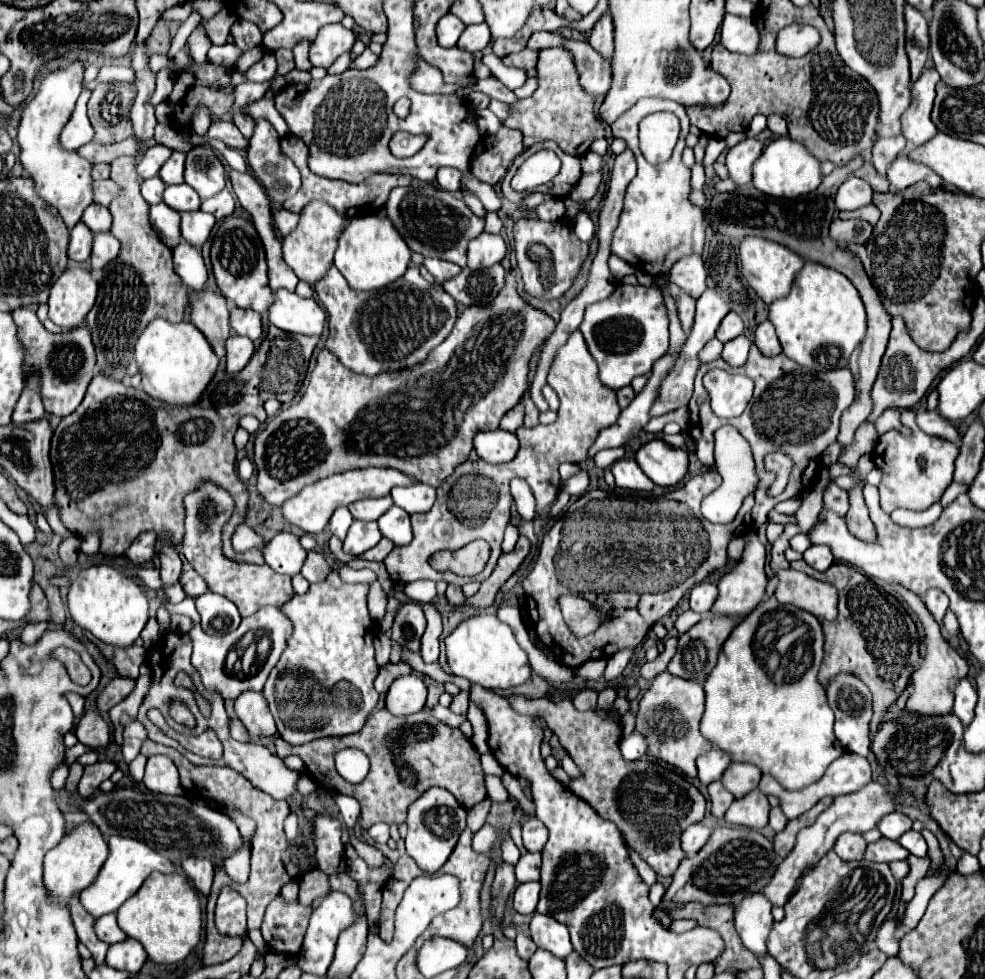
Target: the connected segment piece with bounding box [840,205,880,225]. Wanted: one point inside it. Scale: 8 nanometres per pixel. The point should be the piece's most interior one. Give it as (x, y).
(870, 213)

